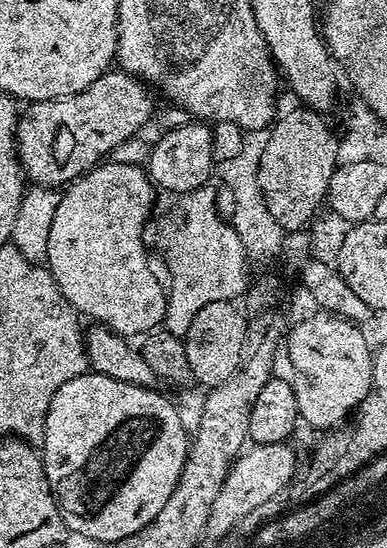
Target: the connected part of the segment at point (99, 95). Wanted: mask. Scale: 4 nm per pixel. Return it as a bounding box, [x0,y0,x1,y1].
[16,70,154,190]

